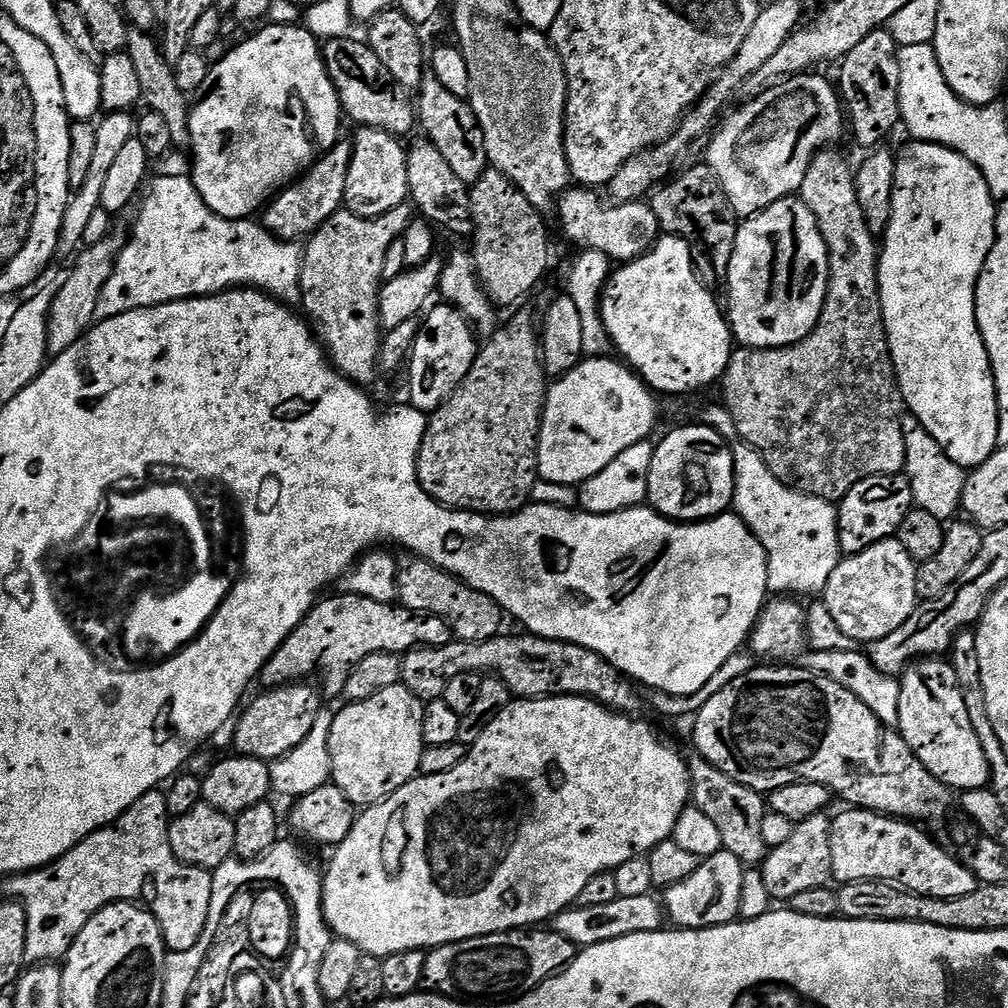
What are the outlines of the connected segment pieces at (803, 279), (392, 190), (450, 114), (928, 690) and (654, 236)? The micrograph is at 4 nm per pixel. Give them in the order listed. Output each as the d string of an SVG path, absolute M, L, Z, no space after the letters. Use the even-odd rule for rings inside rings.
M795 195L782 198L778 202L774 202L762 212L757 212L755 216L747 217L737 227L736 245L734 246L734 254L730 258L730 266L728 267L728 275L726 283L728 283L728 308L726 304L726 319L732 329L732 335L737 345L745 348L785 348L791 344L797 344L799 340L804 340L814 329L820 317L820 311L824 305L824 292L822 289L826 284L825 269L828 267L828 247L824 245L822 234L816 225L814 214L810 214L810 210L804 205L803 200ZM812 264L812 268L816 272L807 272L807 268Z
M361 127L352 149L352 162L348 177L344 180L343 207L362 218L372 220L376 216L394 210L409 199L406 162L408 153L397 137L377 128Z
M434 78L425 79L418 91L418 97L420 97L420 102L418 98L418 124L421 129L424 127L423 135L431 140L434 146L438 146L439 152L445 156L446 163L450 165L450 170L454 170L454 174L458 174L458 178L462 178L464 184L475 186L483 178L484 171L489 171L490 165L486 154L484 131L469 101L450 94L450 90L446 90L446 86L442 86L442 82Z
M932 658L932 668L924 668L924 676L908 680L908 692L904 692L904 729L899 732L900 736L912 740L910 750L916 748L914 752L924 756L922 766L947 788L961 793L987 789L990 773L986 754L970 722L963 690L956 692L958 680L952 680L952 672L948 672L951 664L940 668L943 662L943 659ZM916 696L920 696L920 700L916 700Z
M572 186L558 200L560 228L570 243L577 244L577 249L593 248L606 254L613 262L636 260L652 251L652 247L662 235L662 229L651 203L620 202L612 206L616 208L607 208L606 205L584 195L588 194L583 187Z

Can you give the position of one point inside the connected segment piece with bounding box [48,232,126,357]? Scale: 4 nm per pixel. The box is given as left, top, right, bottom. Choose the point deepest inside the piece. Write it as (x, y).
(75, 307)

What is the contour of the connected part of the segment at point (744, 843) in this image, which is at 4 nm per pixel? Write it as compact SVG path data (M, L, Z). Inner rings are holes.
M696 754L693 757L693 760L687 761L691 803L702 814L706 814L714 826L718 826L718 834L722 834L724 843L723 851L734 854L734 858L738 858L745 866L763 865L764 857L770 851L770 844L764 841L765 797L752 788L734 782L734 778L722 774L722 770L706 762L703 756Z

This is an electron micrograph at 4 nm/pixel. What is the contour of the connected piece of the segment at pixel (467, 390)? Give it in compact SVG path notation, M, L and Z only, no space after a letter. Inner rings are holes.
M520 312L508 325L497 327L495 331L487 337L488 345L481 347L476 354L474 366L470 366L470 374L457 386L455 392L448 401L445 402L435 412L431 413L428 421L428 429L424 432L420 456L416 459L416 479L424 488L424 493L437 500L439 504L446 508L454 508L458 512L479 512L481 516L506 516L514 512L519 512L521 508L529 503L532 496L532 487L538 484L538 465L536 462L536 446L540 443L540 417L544 411L544 401L546 399L546 373L544 371L544 361L542 359L542 340L538 335L538 328L532 325L532 316L528 312Z

